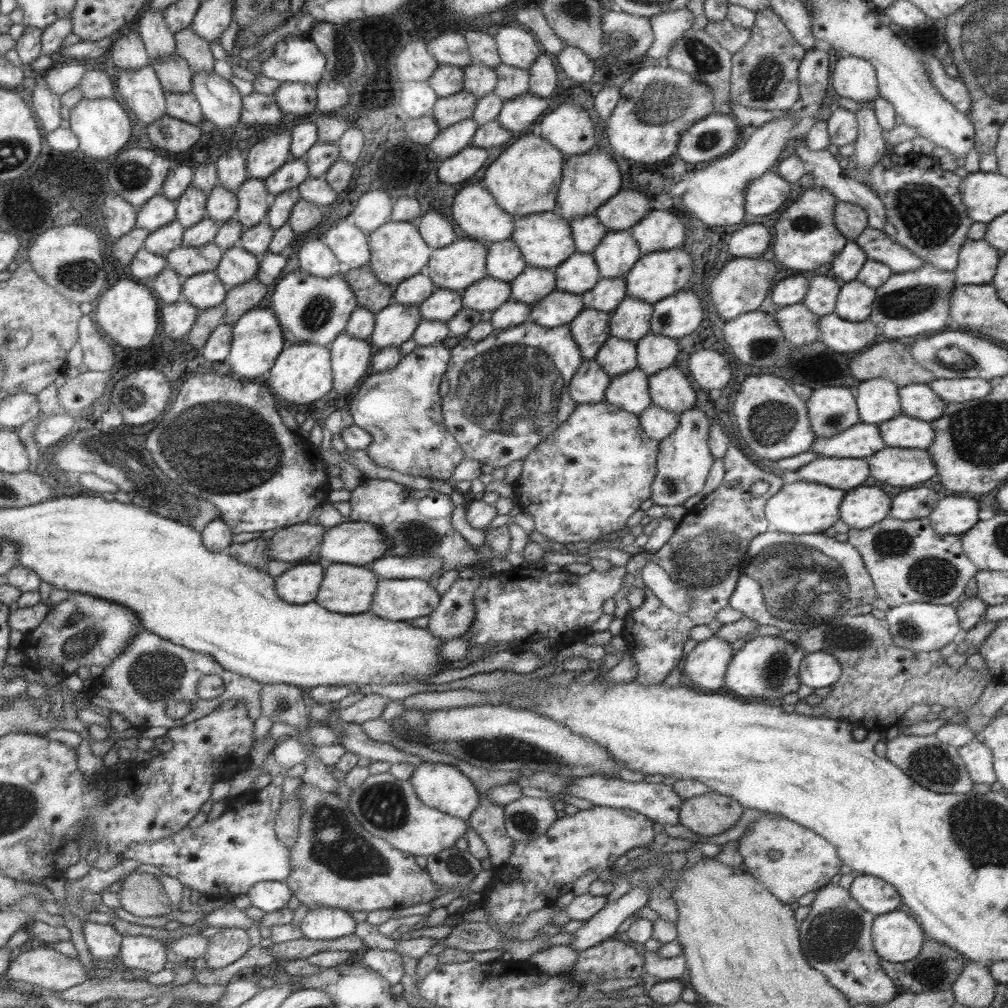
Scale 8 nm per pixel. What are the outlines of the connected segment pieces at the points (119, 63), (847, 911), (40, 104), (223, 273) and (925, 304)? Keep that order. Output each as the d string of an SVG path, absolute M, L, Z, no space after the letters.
M136 27L118 36L111 46L111 54L118 69L138 70L151 64L151 58Z
M828 883L817 890L806 918L797 926L808 964L858 1004L884 1004L899 992L895 982L882 969L881 958L874 950L872 927L875 917L854 900L848 889Z
M44 73L39 74L32 92L32 107L36 118L39 120L42 132L49 133L51 130L60 127L61 96L56 94L44 78Z
M237 245L225 252L215 274L228 289L234 288L238 284L257 278L259 261L254 254Z
M926 263L914 272L894 273L885 284L876 289L870 319L888 338L904 338L918 334L938 334L951 321L950 297L955 284L952 272L939 270Z

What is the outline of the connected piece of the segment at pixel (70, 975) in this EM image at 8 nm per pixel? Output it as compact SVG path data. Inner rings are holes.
M37 943L13 959L5 975L10 980L21 980L56 992L88 980L88 972L78 958L72 959Z

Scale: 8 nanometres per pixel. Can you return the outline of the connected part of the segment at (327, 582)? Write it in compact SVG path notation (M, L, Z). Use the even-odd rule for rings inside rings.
M328 562L315 601L330 612L347 615L368 612L380 579L368 566Z

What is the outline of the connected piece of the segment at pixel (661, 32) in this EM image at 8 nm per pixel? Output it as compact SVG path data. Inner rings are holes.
M682 7L670 12L663 12L650 18L654 42L650 45L647 55L659 60L658 65L668 67L667 56L670 47L678 37L694 26L694 14Z

